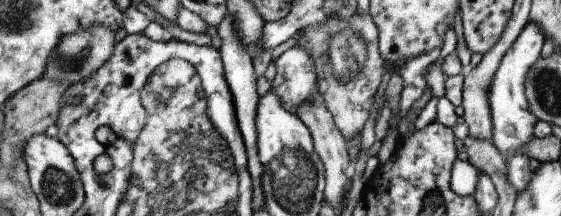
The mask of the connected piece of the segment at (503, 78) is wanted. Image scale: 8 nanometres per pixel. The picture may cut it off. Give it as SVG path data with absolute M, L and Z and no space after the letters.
M526 22L514 43L504 52L487 91L492 126L491 141L505 159L505 177L508 178L510 187L515 189L516 194L527 188L532 173L528 169L529 158L518 153L518 149L533 138L532 128L537 121L528 109L523 92L523 81L528 68L540 56L543 38L544 35L538 24Z

